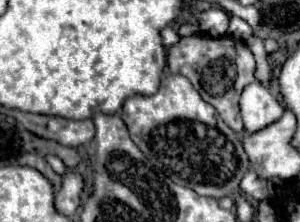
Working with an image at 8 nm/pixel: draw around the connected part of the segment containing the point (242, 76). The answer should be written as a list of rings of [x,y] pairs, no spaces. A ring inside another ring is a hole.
[[[194,34],[180,38],[180,42],[168,50],[170,72],[186,76],[200,92],[200,96],[218,110],[220,118],[234,132],[242,130],[242,116],[238,116],[238,100],[242,90],[254,82],[254,66],[256,62],[250,48],[242,40],[230,36],[210,38],[206,34]]]

